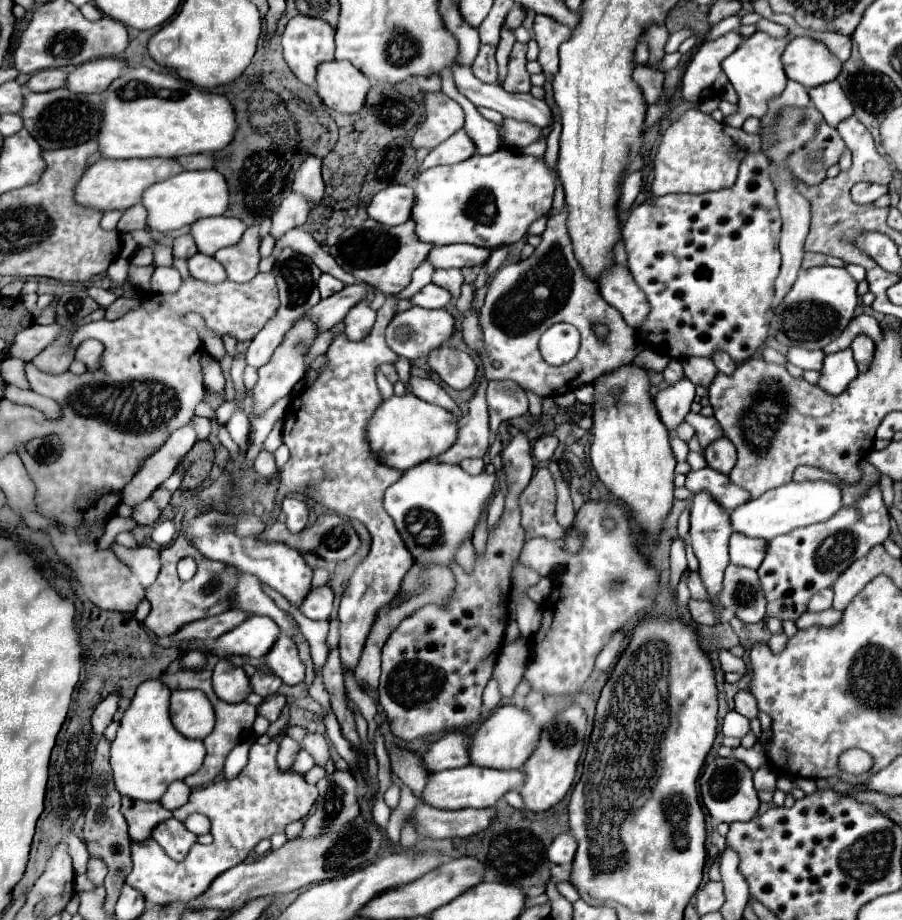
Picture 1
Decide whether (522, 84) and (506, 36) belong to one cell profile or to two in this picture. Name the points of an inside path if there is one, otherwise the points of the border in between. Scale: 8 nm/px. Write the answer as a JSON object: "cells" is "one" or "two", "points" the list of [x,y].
{"cells":"two","points":[[503,87],[504,80],[508,75],[508,62],[510,62],[510,52],[512,52],[514,42],[516,42]]}

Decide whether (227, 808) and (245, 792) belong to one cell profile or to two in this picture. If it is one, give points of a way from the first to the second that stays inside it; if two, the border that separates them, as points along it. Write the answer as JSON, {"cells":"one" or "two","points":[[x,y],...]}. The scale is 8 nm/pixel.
{"cells":"one","points":[[234,799]]}

